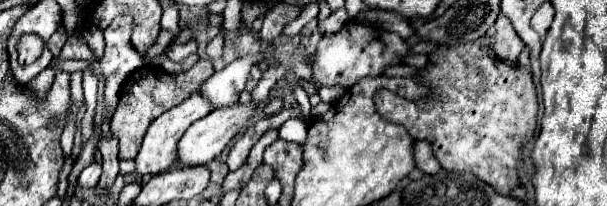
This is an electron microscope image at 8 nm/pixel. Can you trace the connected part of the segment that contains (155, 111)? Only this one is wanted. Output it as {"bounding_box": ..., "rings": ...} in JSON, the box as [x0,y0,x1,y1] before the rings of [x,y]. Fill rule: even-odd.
{"bounding_box":[110,59,214,159],"rings":[[[198,59],[198,63],[190,71],[178,73],[178,75],[166,73],[158,65],[144,65],[144,67],[136,69],[130,75],[130,79],[126,79],[126,83],[122,85],[120,103],[118,103],[116,113],[112,117],[112,123],[110,123],[110,129],[116,131],[116,135],[120,139],[120,159],[136,159],[138,149],[142,145],[142,137],[144,137],[146,129],[150,127],[150,123],[158,115],[168,111],[170,107],[180,105],[192,93],[196,93],[200,83],[204,83],[212,73],[214,73],[214,67],[208,59]]]}

